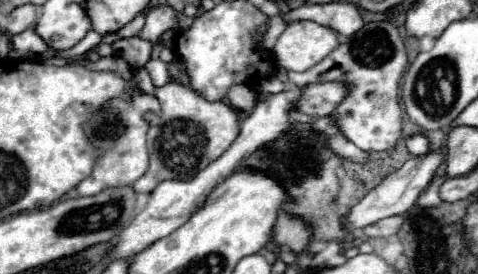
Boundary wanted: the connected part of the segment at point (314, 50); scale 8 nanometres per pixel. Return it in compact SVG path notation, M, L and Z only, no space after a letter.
M294 21L278 37L272 57L276 67L288 71L306 71L320 63L340 45L340 35L314 21Z

